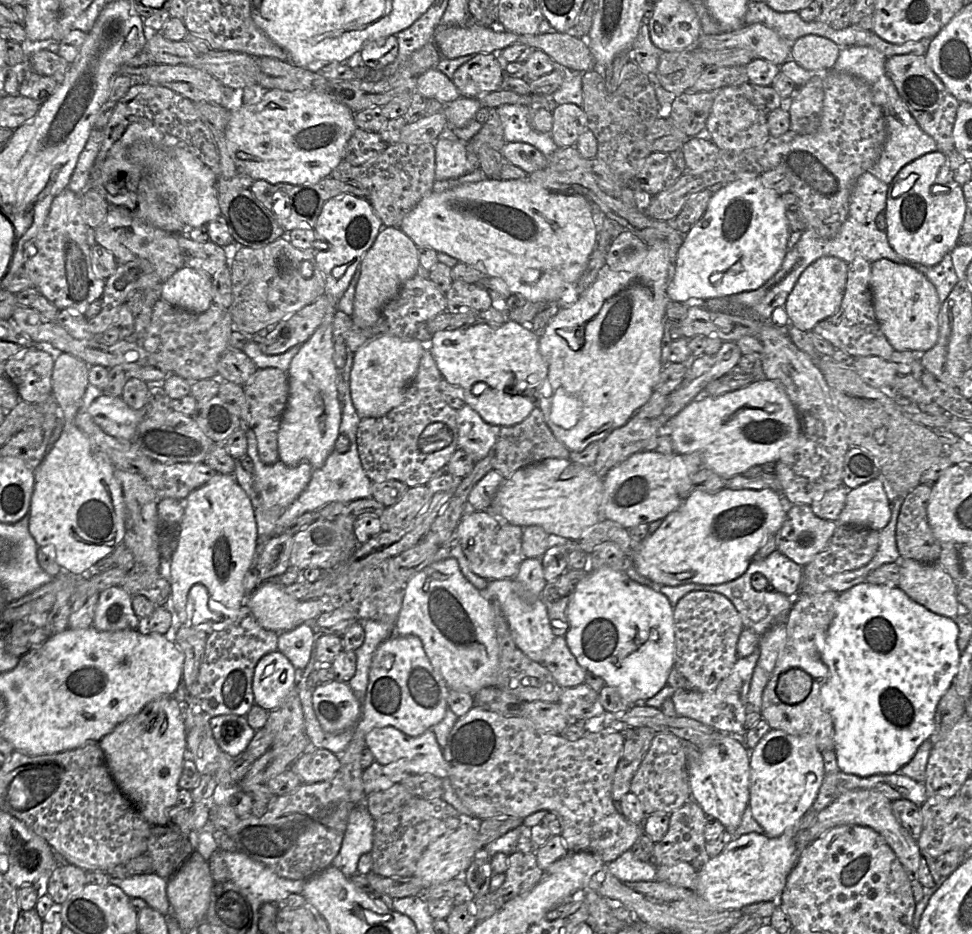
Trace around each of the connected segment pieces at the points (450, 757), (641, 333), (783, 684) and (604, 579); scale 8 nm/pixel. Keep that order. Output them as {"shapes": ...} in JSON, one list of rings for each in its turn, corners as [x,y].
{"shapes":[[[[474,705],[464,716],[458,717],[449,734],[447,744],[443,750],[443,756],[447,763],[448,778],[456,794],[476,818],[489,819],[499,816],[511,816],[524,819],[539,810],[553,811],[562,817],[561,836],[569,852],[590,852],[597,855],[607,864],[617,859],[625,851],[632,849],[636,840],[644,833],[643,825],[627,820],[617,809],[612,799],[612,781],[623,753],[624,742],[625,738],[620,732],[600,727],[599,724],[595,724],[595,727],[589,727],[588,733],[582,738],[569,740],[562,734],[553,734],[540,730],[531,721],[522,716],[507,716]]],[[[657,241],[648,246],[646,256],[642,262],[631,271],[613,271],[606,264],[598,274],[598,278],[582,294],[578,300],[569,307],[562,307],[559,313],[547,323],[544,334],[539,338],[539,350],[548,365],[545,381],[540,387],[539,409],[554,436],[570,451],[580,452],[594,441],[603,440],[614,429],[623,426],[643,406],[654,392],[654,386],[658,381],[663,367],[661,362],[661,342],[664,333],[666,307],[669,301],[667,287],[675,274],[675,265],[670,259],[670,246],[666,241]]],[[[792,668],[779,676],[776,694],[785,704],[794,705],[804,701],[812,688],[812,677],[800,668]]],[[[611,568],[589,570],[587,576],[575,585],[572,598],[567,607],[567,618],[569,621],[569,629],[564,637],[578,664],[588,673],[603,678],[607,686],[616,688],[620,696],[626,702],[636,704],[639,701],[646,701],[658,693],[667,684],[669,673],[674,667],[675,638],[673,607],[670,605],[667,597],[663,594],[654,591],[648,586],[635,582],[623,571],[617,571]]]]}

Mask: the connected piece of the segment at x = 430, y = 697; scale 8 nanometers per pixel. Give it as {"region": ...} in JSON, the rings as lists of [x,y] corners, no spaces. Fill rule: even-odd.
{"region":[[[394,634],[376,650],[369,672],[369,681],[362,712],[355,724],[355,733],[343,755],[336,753],[341,762],[345,786],[350,800],[355,805],[364,804],[367,794],[364,790],[361,754],[366,747],[366,735],[374,727],[391,725],[403,733],[415,737],[438,724],[446,714],[450,689],[442,676],[433,668],[425,653],[421,639],[416,635],[399,636]],[[386,655],[393,655],[390,669],[382,666]]]}

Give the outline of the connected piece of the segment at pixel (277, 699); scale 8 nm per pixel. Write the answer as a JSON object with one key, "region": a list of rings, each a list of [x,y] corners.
{"region":[[[279,650],[263,655],[255,666],[255,703],[271,711],[279,708],[296,685],[296,668]]]}

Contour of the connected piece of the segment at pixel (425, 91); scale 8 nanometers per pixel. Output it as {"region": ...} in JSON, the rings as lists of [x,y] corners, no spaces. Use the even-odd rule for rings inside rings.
{"region":[[[429,69],[418,76],[416,92],[425,99],[436,99],[443,105],[461,96],[452,79],[437,69]]]}

